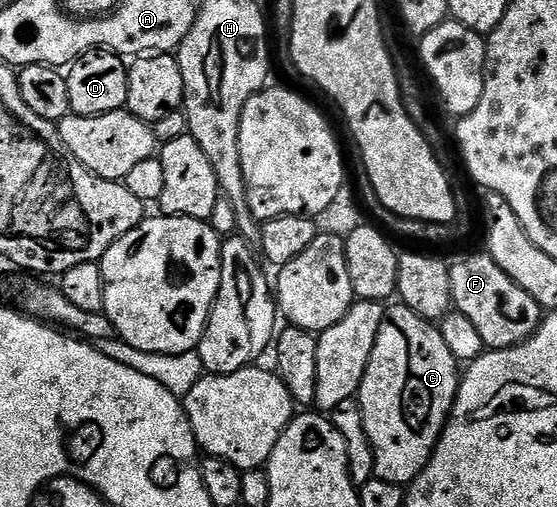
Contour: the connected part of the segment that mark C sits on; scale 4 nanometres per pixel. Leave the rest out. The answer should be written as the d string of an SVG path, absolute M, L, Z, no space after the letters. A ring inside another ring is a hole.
M391 305L383 311L381 332L377 332L377 344L373 344L373 356L369 356L369 368L357 397L365 416L365 432L375 453L375 477L382 482L406 487L429 464L431 454L443 435L443 427L447 424L459 391L461 366L455 361L453 352L449 352L445 340L441 340L438 325L417 316L417 312L408 306Z

